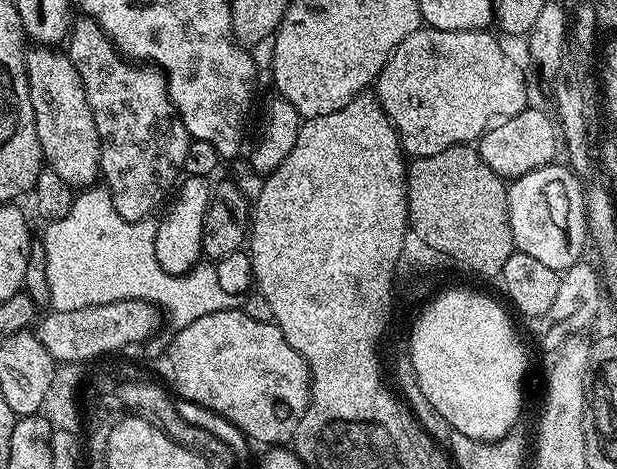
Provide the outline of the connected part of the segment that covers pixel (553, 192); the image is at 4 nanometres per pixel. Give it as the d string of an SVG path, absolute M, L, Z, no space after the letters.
M559 163L546 164L510 181L507 201L516 249L562 274L584 259L583 247L588 247L589 233L585 188L579 185L580 177L566 163Z

